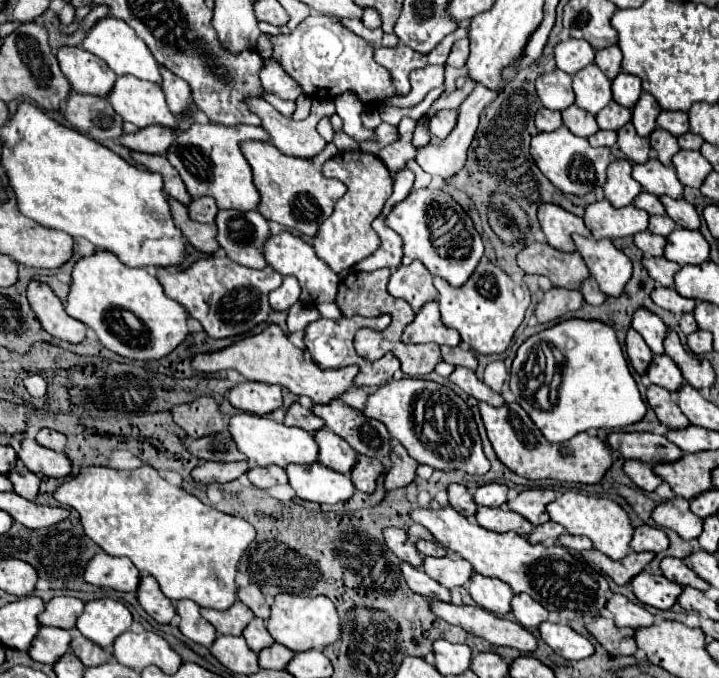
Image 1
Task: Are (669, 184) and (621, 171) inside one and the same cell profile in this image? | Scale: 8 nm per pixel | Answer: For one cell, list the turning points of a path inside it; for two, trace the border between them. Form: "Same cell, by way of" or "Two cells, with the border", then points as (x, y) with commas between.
Two cells, with the border (632, 164), (632, 176), (641, 184), (642, 190)

